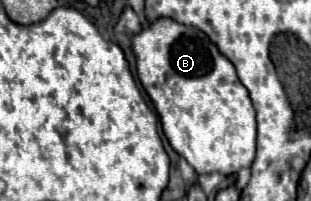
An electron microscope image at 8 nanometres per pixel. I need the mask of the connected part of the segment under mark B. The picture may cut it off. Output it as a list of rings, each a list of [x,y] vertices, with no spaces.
[[[168,17],[146,21],[142,31],[130,37],[130,43],[136,55],[138,77],[160,115],[162,131],[172,149],[182,155],[198,175],[212,171],[232,175],[242,167],[250,167],[256,151],[256,113],[246,87],[236,77],[236,69],[230,59],[226,59],[202,31]]]

